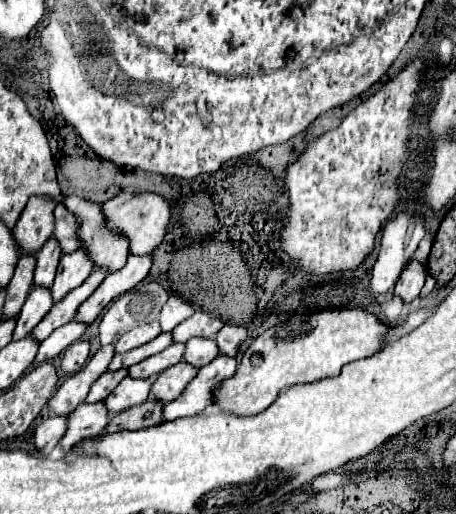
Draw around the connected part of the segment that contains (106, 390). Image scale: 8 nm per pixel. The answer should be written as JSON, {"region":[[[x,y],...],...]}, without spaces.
{"region":[[[121,368],[121,370],[115,370],[115,372],[105,372],[105,374],[91,386],[91,390],[89,390],[85,402],[105,400],[125,376],[127,376],[127,368]]]}

